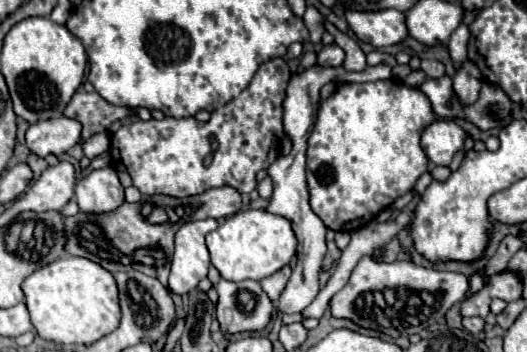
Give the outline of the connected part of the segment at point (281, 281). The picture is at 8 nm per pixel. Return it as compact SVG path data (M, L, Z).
M283 266L279 272L275 272L275 274L271 274L271 276L267 276L267 278L261 280L261 286L267 292L267 296L273 300L273 304L277 302L279 294L283 292L289 276L291 276L291 266Z

